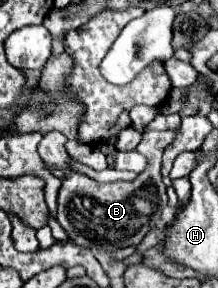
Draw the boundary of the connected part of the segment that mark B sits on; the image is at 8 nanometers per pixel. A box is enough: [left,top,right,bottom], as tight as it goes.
[39,130,175,252]

